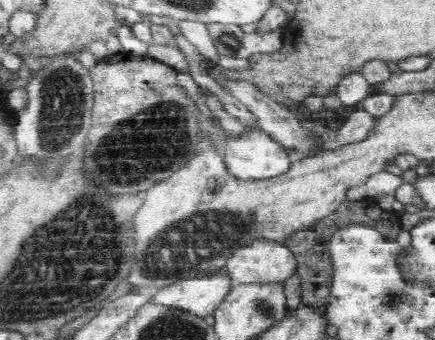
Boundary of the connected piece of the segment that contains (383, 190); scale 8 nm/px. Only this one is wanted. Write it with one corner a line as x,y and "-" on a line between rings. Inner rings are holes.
384,170
371,175
364,185
350,187
346,191
345,199
358,201
368,197
374,198
376,195
393,195
394,191
402,184
402,176
394,175

